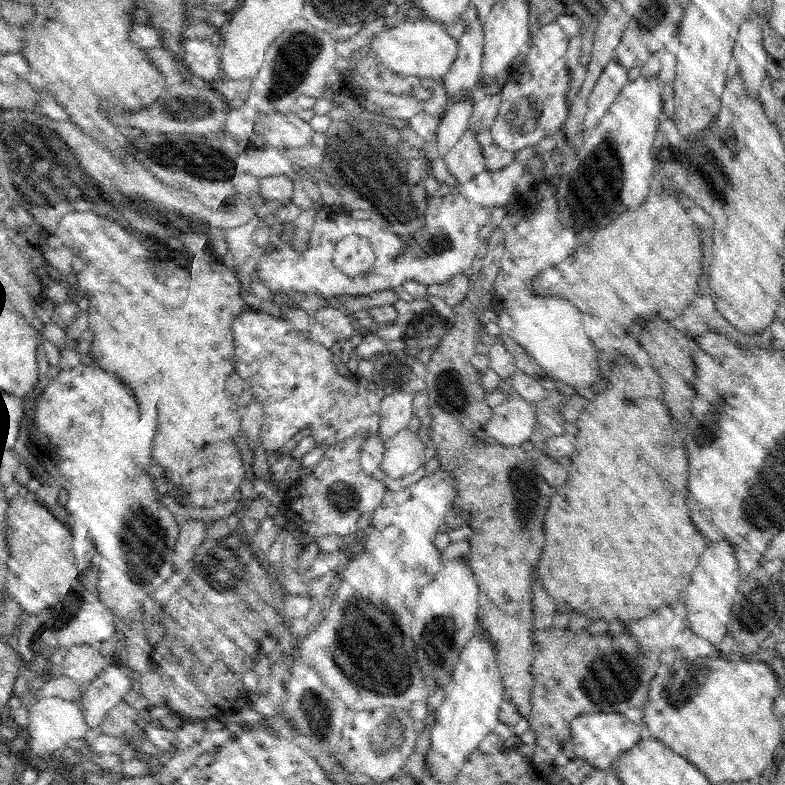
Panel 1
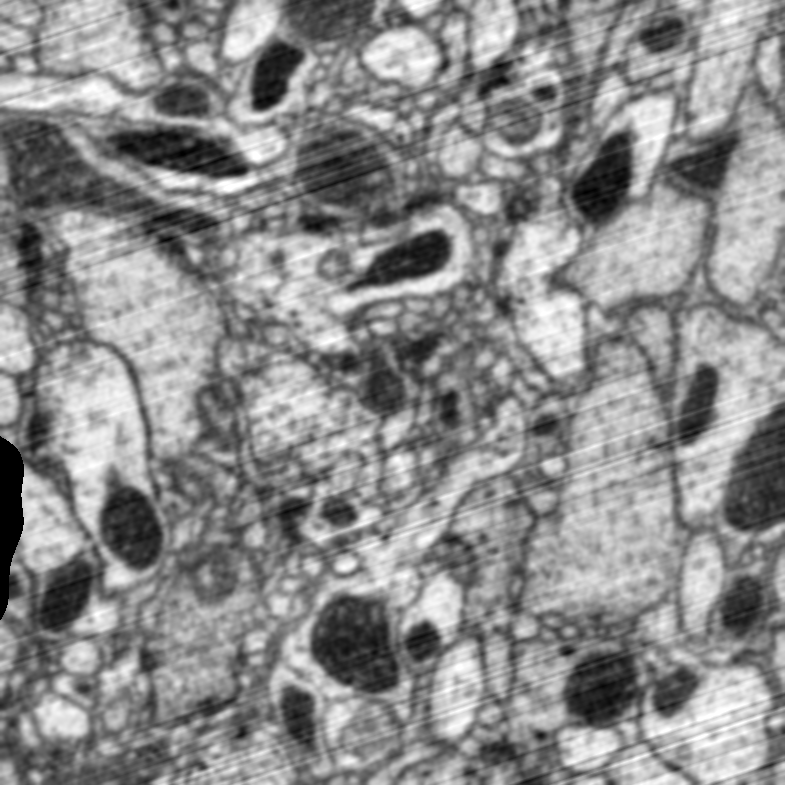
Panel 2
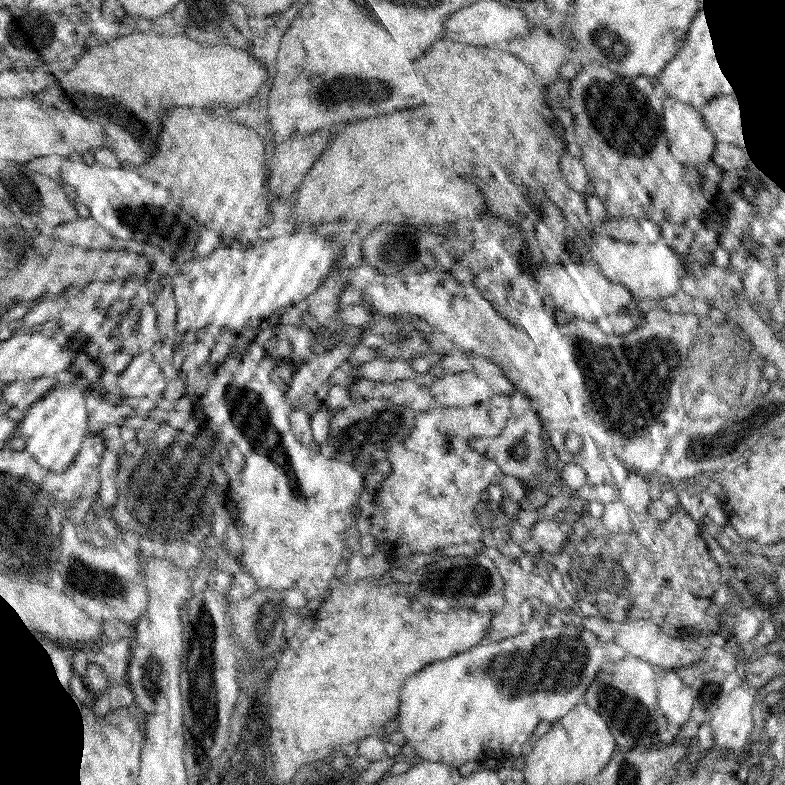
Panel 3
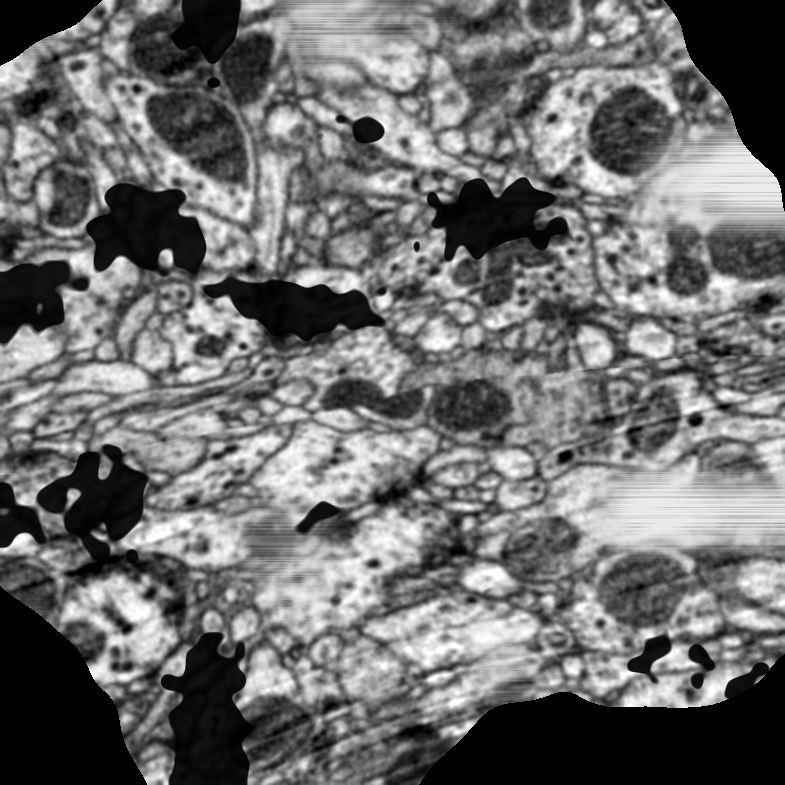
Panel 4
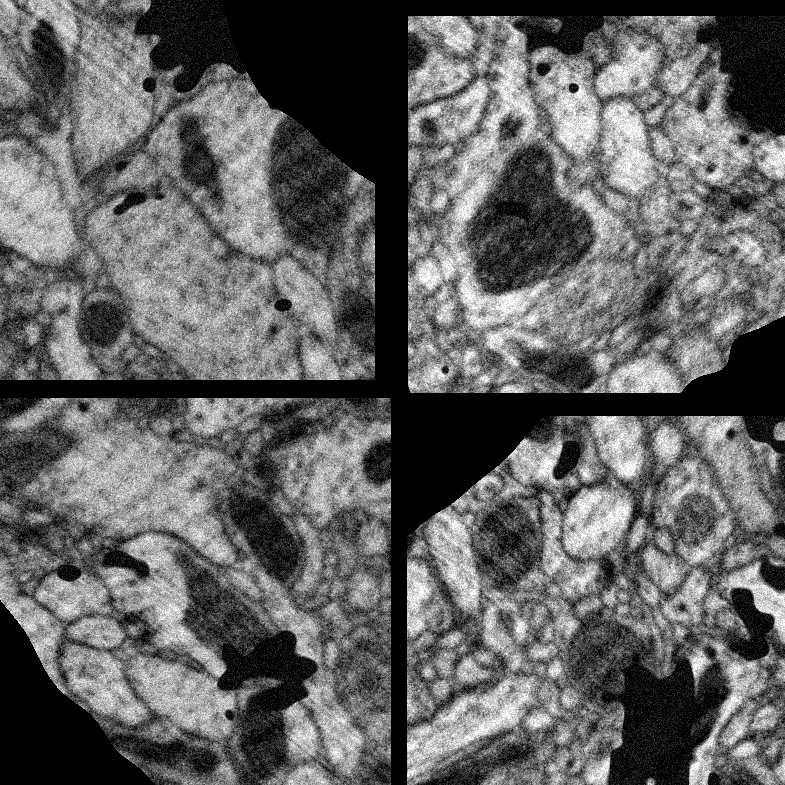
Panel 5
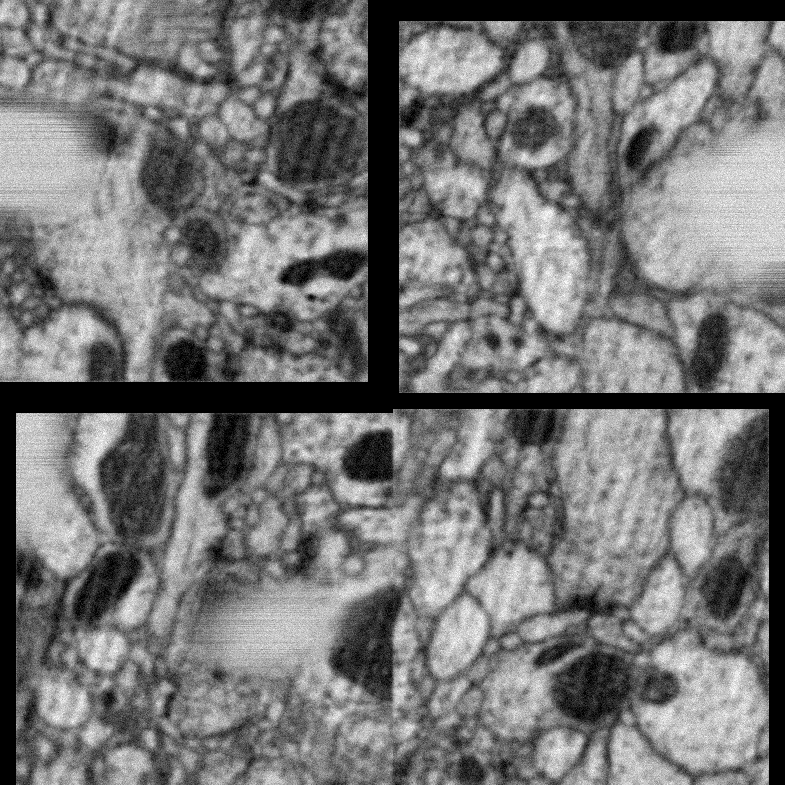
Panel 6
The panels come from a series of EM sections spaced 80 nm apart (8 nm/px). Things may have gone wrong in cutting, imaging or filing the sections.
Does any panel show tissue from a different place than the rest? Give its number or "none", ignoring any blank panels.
4

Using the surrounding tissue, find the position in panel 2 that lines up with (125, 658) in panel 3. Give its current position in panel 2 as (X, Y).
(207, 73)

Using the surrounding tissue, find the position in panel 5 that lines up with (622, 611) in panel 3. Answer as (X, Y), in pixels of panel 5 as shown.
(356, 702)

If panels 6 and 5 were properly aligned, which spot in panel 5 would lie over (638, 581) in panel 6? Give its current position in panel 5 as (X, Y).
(285, 356)

